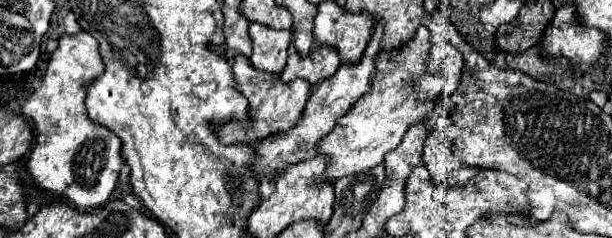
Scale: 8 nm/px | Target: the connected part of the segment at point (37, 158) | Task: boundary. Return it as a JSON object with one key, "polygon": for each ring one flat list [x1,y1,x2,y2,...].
{"polygon":[[83,31,77,35,61,35,59,47,49,55,43,85,23,105,23,115,33,121,37,131,35,147,27,161,33,183,65,197,77,209,101,207,107,203,125,163,119,155,123,145,119,137,115,137,111,129,95,125,95,121,87,117,87,107,83,105,87,85,95,77,101,77,101,73,103,59,99,57,99,43,95,37]]}

